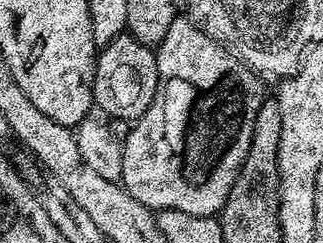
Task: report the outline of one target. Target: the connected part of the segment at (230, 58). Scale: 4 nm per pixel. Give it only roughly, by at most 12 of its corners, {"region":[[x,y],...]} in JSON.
{"region":[[184,16],[121,142],[154,212],[216,215],[262,79]]}

